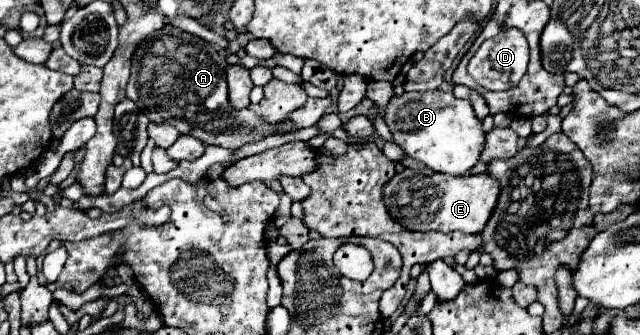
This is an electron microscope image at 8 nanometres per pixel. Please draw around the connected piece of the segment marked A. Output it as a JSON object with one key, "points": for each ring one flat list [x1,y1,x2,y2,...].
{"points":[[164,26,162,32,158,32,158,62,152,62,150,54,152,50,148,42,142,42,136,48,132,56,132,76,126,88,126,96,150,118,150,122,172,124,178,132,190,132,190,136,202,140,204,144,218,144,228,150,236,150,246,142,258,142,266,138,262,134,262,130,266,130,266,122,258,118,254,110,244,108,242,116,230,114,232,106,228,104,226,94,226,58,218,44,204,42,198,36,186,34,174,26]]}

